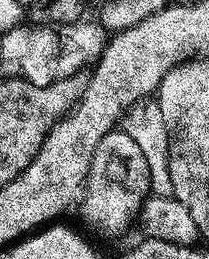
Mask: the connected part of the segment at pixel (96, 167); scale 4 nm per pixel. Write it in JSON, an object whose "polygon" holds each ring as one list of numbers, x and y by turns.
{"polygon":[[124,131,106,133,86,172,84,192,80,197,82,221,98,237,118,237,129,225,135,224,142,202,150,192,150,173,140,147,136,147]]}

